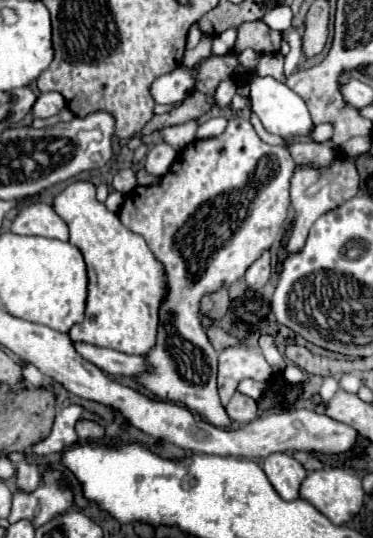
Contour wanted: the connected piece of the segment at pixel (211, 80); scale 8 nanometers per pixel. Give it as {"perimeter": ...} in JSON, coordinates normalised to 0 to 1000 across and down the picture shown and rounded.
{"perimeter":[[[598,102],[598,106],[571,106],[571,110],[539,110],[534,113],[534,154],[528,154],[528,165],[539,173],[555,173],[555,177],[576,177],[576,165],[592,151],[603,147],[619,147],[630,143],[630,128],[635,128],[641,113],[630,102]]]}

